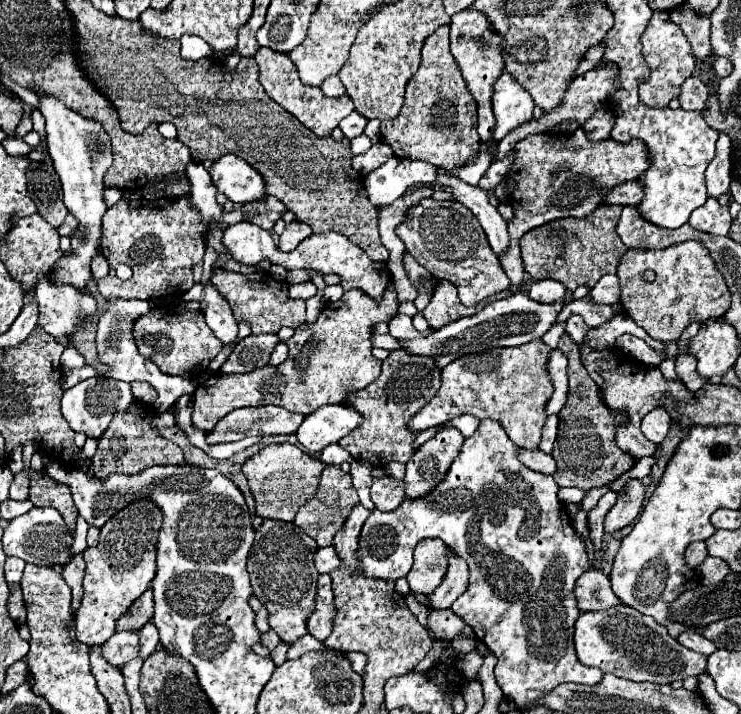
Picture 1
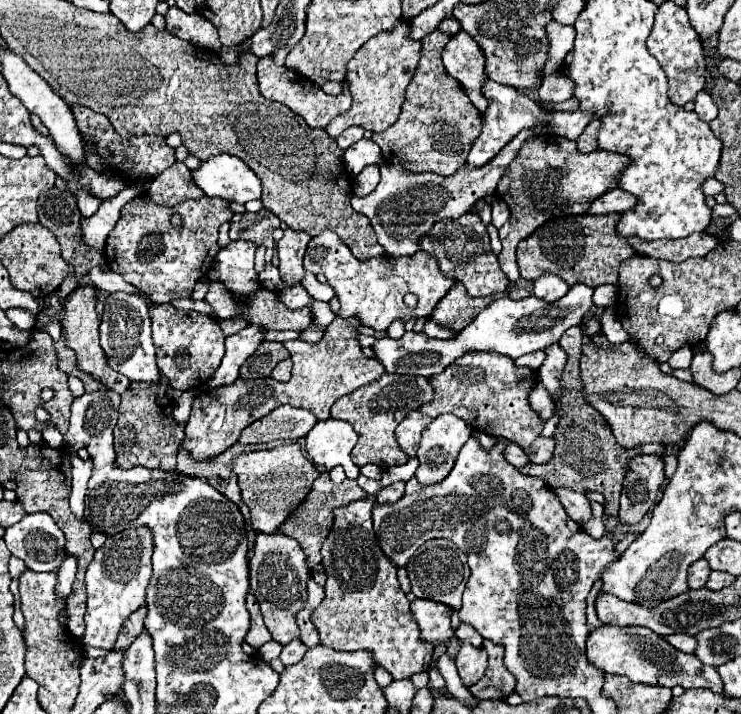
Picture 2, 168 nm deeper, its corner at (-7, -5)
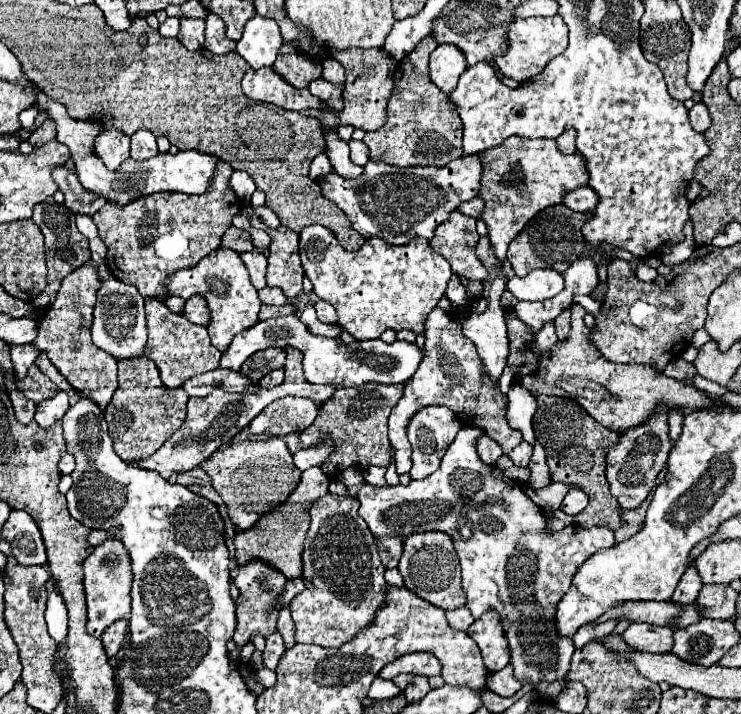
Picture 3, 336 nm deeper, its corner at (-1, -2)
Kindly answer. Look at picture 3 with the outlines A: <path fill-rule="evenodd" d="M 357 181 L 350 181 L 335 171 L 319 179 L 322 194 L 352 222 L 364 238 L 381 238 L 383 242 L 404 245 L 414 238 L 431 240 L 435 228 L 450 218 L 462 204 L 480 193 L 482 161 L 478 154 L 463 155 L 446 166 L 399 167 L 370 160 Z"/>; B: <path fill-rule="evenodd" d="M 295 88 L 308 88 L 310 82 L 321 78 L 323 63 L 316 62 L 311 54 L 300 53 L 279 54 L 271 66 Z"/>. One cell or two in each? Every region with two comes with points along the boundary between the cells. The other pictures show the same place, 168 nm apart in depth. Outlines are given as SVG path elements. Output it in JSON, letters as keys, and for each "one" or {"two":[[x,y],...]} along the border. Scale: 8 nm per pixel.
{"A":"one","B":"one"}

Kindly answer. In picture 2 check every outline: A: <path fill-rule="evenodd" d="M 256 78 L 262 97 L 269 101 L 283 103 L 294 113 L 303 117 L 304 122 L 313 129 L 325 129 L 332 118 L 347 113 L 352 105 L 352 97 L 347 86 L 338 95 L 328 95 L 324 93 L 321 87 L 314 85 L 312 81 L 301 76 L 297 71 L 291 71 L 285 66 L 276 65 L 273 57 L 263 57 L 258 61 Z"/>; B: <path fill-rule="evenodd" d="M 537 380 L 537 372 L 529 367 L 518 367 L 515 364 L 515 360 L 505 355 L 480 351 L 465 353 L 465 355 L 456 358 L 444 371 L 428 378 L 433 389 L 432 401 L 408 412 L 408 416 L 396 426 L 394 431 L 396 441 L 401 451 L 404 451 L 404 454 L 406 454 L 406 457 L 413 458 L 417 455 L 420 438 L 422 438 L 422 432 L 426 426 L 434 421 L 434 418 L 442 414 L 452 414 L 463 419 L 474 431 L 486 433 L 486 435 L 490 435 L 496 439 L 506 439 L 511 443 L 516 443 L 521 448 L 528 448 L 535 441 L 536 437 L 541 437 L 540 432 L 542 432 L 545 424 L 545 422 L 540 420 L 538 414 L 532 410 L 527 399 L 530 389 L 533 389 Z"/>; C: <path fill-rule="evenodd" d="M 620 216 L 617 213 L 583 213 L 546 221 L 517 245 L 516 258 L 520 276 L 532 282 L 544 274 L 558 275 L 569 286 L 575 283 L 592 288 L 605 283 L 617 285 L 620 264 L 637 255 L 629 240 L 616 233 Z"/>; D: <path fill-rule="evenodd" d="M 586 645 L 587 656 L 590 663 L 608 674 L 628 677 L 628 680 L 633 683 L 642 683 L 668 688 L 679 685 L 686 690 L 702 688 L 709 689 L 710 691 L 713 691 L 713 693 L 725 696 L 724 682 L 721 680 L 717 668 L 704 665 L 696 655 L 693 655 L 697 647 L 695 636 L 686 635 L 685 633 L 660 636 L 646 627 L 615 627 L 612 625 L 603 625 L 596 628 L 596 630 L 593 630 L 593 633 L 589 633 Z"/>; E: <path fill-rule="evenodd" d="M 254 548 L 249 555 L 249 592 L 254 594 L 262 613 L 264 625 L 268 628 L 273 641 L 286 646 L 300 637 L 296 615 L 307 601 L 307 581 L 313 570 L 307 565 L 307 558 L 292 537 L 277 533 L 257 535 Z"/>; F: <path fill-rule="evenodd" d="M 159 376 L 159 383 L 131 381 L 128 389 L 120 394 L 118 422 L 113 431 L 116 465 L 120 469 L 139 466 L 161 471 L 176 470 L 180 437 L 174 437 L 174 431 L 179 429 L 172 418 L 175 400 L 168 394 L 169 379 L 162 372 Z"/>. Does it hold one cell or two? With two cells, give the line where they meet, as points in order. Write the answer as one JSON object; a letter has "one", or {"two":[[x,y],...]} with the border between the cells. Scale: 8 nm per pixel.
{"A":"one","B":"one","C":"one","D":{"two":[[663,636],[674,648],[692,654]]},"E":"one","F":"one"}

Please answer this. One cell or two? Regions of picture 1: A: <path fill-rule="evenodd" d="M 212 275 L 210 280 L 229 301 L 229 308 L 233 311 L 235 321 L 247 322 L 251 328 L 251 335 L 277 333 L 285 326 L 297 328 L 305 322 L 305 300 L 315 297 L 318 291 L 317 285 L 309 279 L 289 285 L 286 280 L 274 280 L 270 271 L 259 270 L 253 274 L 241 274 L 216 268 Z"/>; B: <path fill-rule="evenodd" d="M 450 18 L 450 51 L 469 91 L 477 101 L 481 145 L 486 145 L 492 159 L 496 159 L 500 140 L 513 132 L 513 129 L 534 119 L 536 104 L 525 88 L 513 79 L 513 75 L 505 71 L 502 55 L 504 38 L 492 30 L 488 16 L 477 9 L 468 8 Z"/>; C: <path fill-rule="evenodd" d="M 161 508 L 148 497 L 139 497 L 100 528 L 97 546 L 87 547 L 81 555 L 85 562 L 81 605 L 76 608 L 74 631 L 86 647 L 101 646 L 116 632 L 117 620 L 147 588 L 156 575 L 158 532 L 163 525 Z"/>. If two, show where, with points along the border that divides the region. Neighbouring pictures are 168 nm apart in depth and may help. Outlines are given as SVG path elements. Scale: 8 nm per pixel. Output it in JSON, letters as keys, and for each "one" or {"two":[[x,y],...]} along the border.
{"A":{"two":[[289,285],[288,295],[291,298],[301,298],[304,300]]},"B":{"two":[[504,70],[494,83],[492,94],[492,111],[495,121],[492,136],[499,141]]},"C":"one"}

